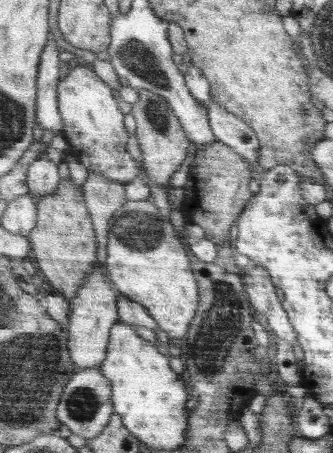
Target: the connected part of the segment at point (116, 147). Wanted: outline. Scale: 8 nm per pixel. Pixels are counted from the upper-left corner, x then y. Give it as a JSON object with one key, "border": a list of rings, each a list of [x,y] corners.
{"border":[[[80,62],[70,72],[62,76],[56,88],[58,111],[63,119],[63,134],[73,153],[83,152],[95,144],[101,144],[103,150],[95,150],[95,154],[76,154],[90,173],[102,178],[127,183],[141,178],[143,166],[139,166],[139,158],[131,154],[131,146],[127,146],[127,132],[123,124],[123,112],[119,110],[111,88],[93,72],[91,67]]]}

